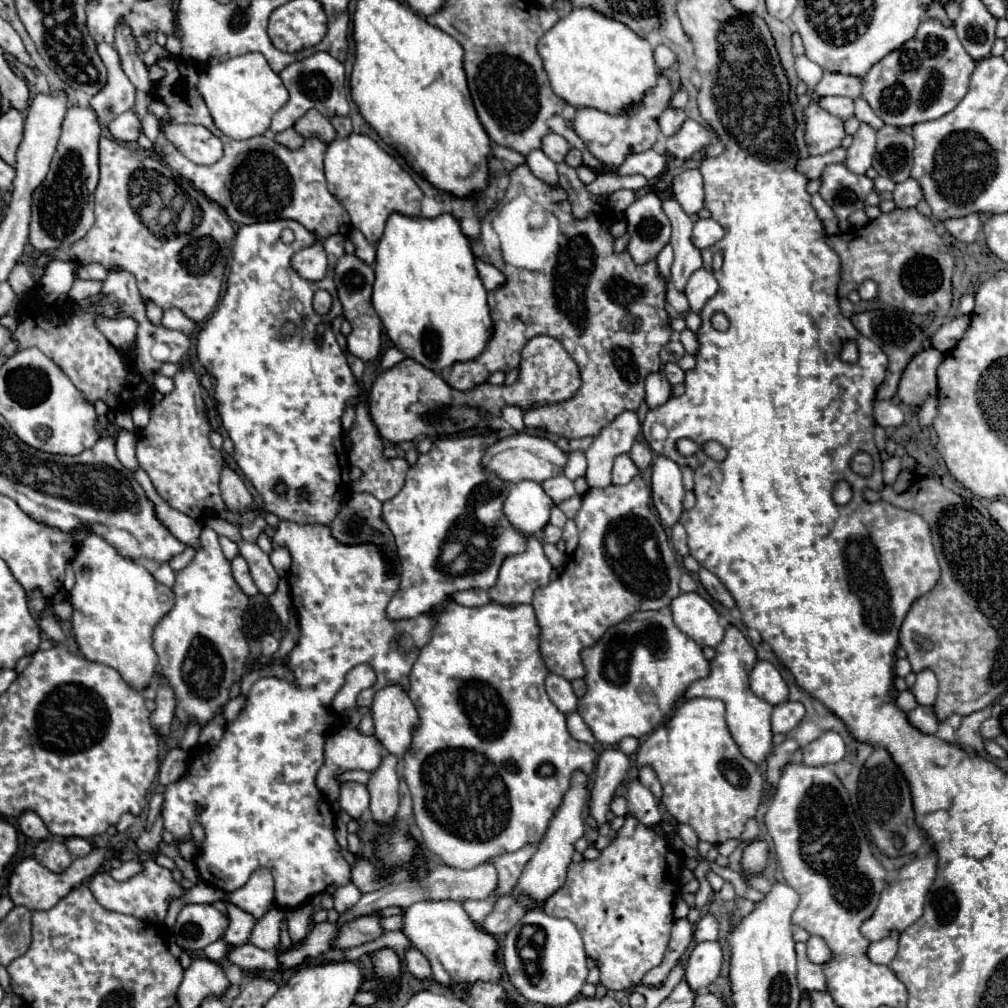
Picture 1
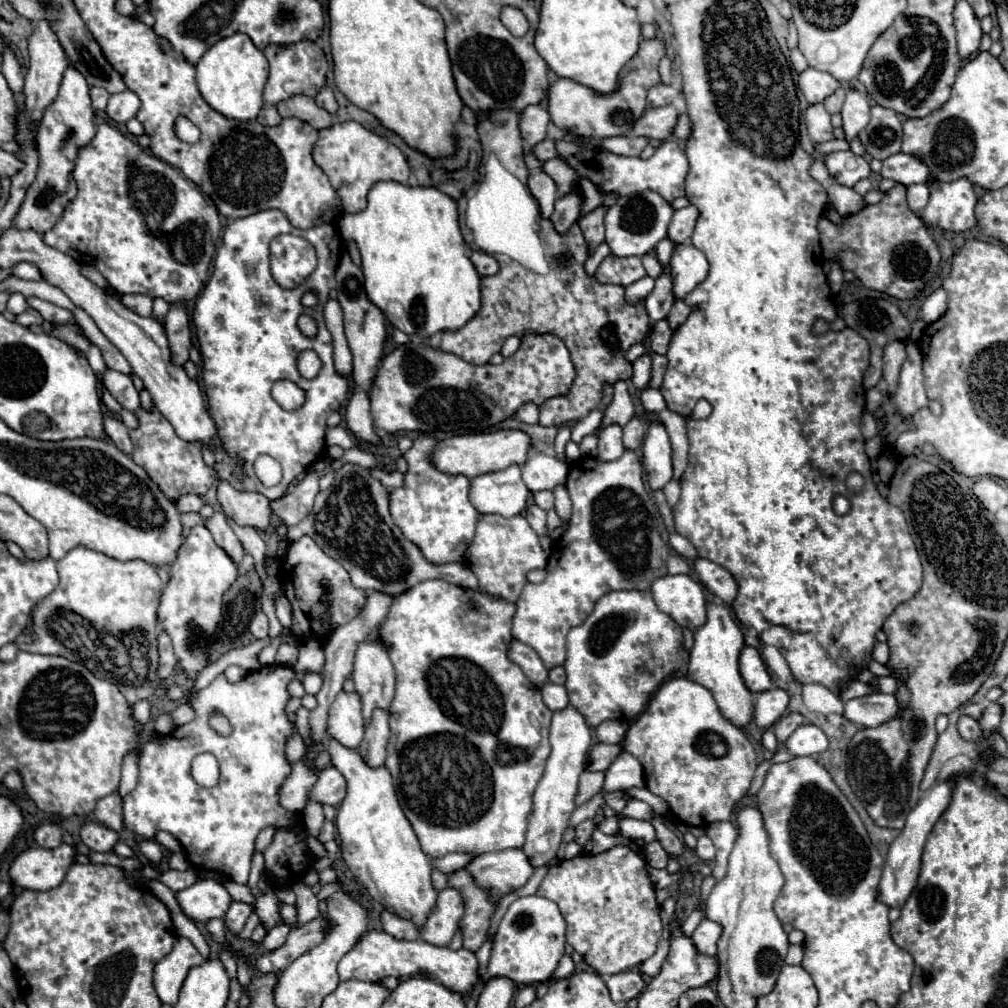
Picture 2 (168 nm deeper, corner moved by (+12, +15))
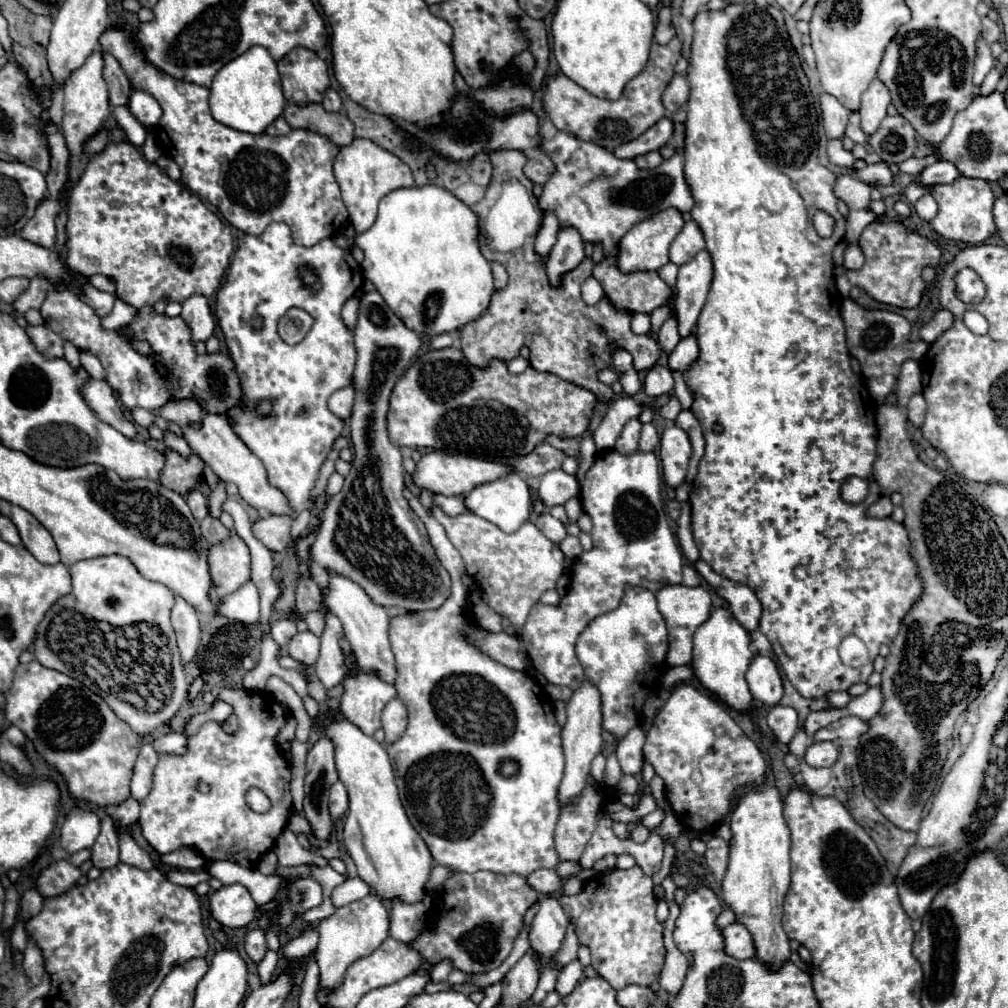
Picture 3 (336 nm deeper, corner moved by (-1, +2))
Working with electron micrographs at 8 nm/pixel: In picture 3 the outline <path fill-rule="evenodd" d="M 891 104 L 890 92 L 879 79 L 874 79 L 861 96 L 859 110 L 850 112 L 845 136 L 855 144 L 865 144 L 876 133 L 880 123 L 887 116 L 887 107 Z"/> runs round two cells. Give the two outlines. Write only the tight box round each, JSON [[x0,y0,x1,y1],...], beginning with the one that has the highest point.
[[859,79,891,137],[845,110,869,144]]

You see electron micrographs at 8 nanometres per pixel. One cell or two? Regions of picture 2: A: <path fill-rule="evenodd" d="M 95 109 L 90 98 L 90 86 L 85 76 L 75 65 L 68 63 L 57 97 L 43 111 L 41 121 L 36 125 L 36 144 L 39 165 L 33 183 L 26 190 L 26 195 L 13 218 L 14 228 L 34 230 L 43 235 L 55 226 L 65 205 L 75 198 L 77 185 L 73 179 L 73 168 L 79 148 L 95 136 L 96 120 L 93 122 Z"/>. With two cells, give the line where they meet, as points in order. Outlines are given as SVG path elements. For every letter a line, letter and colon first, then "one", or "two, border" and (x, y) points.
A: one

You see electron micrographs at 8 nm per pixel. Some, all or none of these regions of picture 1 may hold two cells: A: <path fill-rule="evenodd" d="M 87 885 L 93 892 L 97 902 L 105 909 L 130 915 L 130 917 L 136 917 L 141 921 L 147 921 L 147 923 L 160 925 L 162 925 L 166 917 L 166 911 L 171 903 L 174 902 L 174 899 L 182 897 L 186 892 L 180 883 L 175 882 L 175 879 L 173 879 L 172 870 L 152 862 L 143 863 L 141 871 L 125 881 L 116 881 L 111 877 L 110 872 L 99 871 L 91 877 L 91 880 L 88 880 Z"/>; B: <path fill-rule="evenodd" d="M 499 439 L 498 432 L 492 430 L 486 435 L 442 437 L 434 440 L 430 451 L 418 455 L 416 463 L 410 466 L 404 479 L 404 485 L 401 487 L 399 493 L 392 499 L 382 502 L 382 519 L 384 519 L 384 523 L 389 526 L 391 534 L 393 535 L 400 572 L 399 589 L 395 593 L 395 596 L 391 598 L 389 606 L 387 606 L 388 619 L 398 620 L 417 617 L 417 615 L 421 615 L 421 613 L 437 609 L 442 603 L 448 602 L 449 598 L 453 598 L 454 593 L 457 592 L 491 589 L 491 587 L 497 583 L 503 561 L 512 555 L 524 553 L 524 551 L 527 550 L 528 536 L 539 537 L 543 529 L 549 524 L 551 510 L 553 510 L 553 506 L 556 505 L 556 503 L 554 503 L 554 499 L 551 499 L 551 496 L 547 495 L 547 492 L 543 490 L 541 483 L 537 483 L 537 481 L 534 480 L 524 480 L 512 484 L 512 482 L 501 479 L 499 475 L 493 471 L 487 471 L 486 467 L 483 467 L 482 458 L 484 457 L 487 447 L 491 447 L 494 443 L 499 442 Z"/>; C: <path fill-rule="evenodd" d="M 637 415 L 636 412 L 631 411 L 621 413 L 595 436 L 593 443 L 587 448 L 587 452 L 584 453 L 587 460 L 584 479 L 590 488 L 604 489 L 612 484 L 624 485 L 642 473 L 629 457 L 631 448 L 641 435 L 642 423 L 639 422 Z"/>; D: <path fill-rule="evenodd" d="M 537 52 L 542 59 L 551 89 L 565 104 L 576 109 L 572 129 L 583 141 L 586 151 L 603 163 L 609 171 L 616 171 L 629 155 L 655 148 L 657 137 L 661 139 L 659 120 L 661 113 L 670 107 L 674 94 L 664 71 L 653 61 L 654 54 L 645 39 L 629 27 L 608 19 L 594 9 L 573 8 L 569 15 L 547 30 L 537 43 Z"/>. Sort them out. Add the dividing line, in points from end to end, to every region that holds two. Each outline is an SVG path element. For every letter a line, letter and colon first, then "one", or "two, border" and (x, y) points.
A: one
B: two, border (512, 484), (502, 504), (502, 512), (520, 531), (528, 535)
C: two, border (628, 454), (621, 454), (613, 462), (611, 467), (612, 483)
D: two, border (663, 74), (639, 102), (618, 114), (609, 114), (592, 107), (576, 110)

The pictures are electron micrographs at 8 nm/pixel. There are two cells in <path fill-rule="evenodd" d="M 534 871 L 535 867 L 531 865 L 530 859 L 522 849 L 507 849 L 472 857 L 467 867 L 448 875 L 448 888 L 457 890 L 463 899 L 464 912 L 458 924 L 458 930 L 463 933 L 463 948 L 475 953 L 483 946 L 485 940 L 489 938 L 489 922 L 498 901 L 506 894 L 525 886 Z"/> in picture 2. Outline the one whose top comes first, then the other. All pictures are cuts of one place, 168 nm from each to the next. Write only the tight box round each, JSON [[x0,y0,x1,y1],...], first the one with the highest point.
[[466,849,535,902],[447,867,498,953]]

